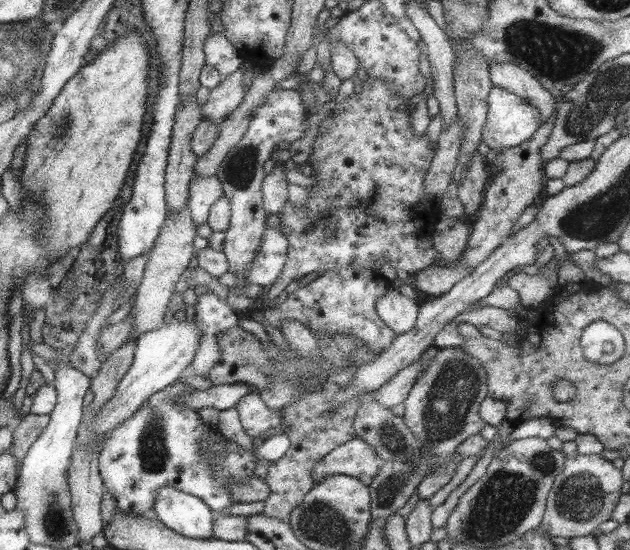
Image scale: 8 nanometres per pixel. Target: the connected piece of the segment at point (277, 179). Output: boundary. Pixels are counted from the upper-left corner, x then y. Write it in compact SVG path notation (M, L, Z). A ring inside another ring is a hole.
M273 161L274 169L269 175L264 175L263 182L260 186L260 191L262 192L262 206L265 212L265 215L275 215L278 214L285 205L285 202L288 202L287 199L287 189L284 172L281 165L281 161Z

